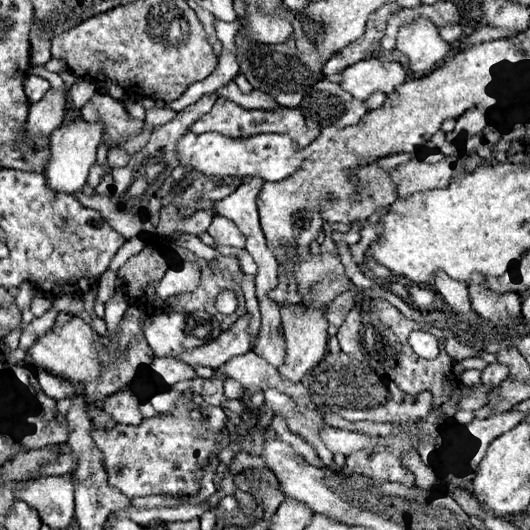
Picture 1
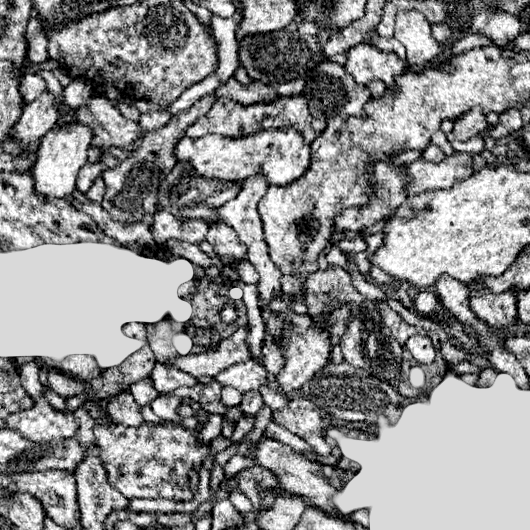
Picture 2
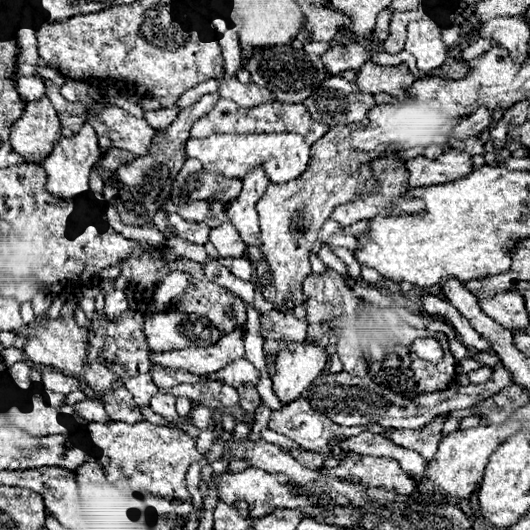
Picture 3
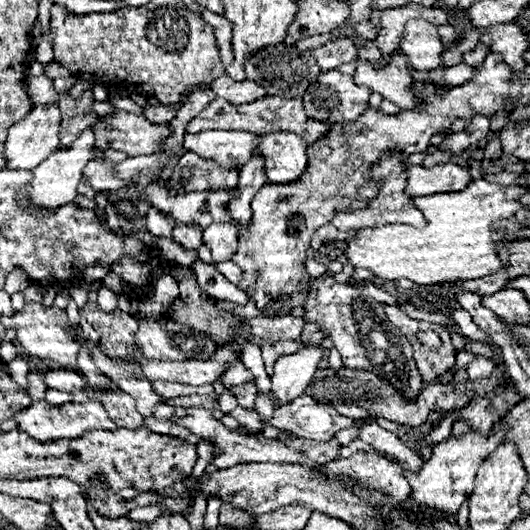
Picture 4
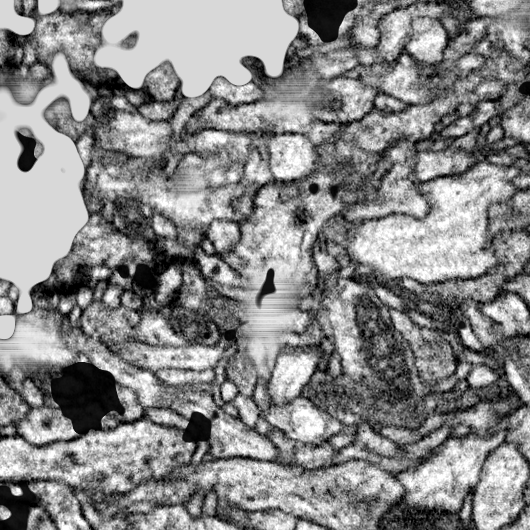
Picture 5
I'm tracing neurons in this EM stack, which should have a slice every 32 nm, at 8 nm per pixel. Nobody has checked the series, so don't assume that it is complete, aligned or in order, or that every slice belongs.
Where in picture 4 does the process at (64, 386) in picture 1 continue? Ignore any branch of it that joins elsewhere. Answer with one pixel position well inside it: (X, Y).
(62, 379)

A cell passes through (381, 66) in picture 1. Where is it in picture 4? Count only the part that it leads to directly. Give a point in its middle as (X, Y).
(396, 83)

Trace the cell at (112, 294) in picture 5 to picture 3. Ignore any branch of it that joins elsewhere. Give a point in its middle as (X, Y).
(116, 301)

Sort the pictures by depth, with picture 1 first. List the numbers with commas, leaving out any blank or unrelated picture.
1, 2, 3, 4, 5

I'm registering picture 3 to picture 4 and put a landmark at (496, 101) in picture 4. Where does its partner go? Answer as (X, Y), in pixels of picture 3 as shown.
(499, 94)

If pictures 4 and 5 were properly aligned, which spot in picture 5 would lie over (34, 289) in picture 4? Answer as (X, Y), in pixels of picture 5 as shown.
(38, 294)

